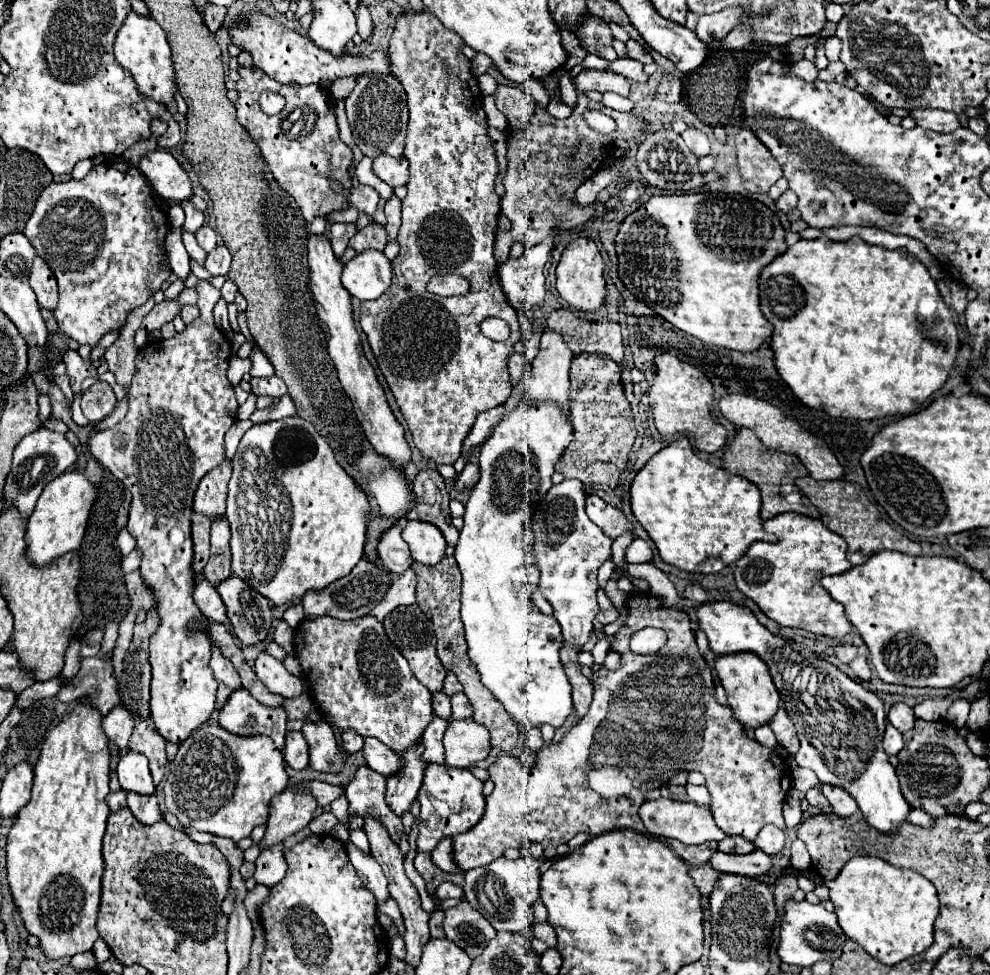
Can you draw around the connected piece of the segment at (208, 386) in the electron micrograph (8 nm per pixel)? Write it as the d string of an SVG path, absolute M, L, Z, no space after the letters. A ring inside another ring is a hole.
M198 281L198 309L200 317L186 325L182 333L172 339L154 341L146 349L138 351L136 373L130 387L130 407L126 417L110 429L92 435L88 449L116 479L120 479L132 491L132 507L126 529L136 539L144 553L140 571L156 597L156 609L160 615L160 627L150 639L150 665L152 665L152 687L150 687L150 717L156 731L170 743L182 743L194 729L206 723L216 703L216 679L210 669L212 645L208 637L208 619L198 611L192 589L192 539L190 539L190 517L192 499L200 479L218 467L226 457L224 435L236 419L236 397L234 387L226 379L230 341L216 327L212 309L220 299L220 291L208 281Z

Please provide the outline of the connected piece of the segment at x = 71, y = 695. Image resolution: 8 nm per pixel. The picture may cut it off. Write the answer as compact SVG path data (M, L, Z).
M100 657L82 659L80 673L74 677L72 685L58 693L58 699L64 703L74 703L80 697L90 697L90 705L100 711L100 715L108 715L108 711L118 705L120 697L116 691L116 679L112 661L104 661Z

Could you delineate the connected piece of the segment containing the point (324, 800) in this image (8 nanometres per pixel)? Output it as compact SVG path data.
M306 781L306 783L302 783L302 785L310 789L310 793L316 797L316 801L318 801L320 807L330 805L330 803L336 801L340 795L344 795L344 787L328 785L328 783L322 783L322 781Z

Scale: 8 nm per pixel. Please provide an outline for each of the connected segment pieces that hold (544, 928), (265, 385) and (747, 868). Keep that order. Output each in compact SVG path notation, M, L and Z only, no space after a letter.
M532 921L532 929L534 929L534 935L536 939L544 941L548 947L554 947L556 945L556 937L554 937L554 929L548 925L548 921Z
M276 375L266 377L266 379L252 379L250 383L252 383L252 391L256 395L268 395L268 397L276 399L287 393L286 383Z
M720 851L710 857L712 869L718 873L732 873L732 875L746 875L758 877L772 869L772 857L762 851L752 851L750 855L722 855Z

